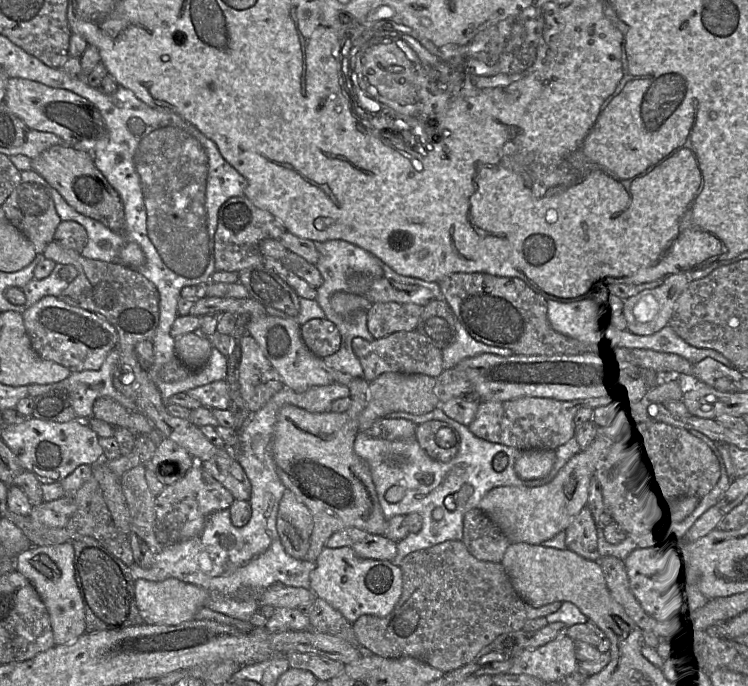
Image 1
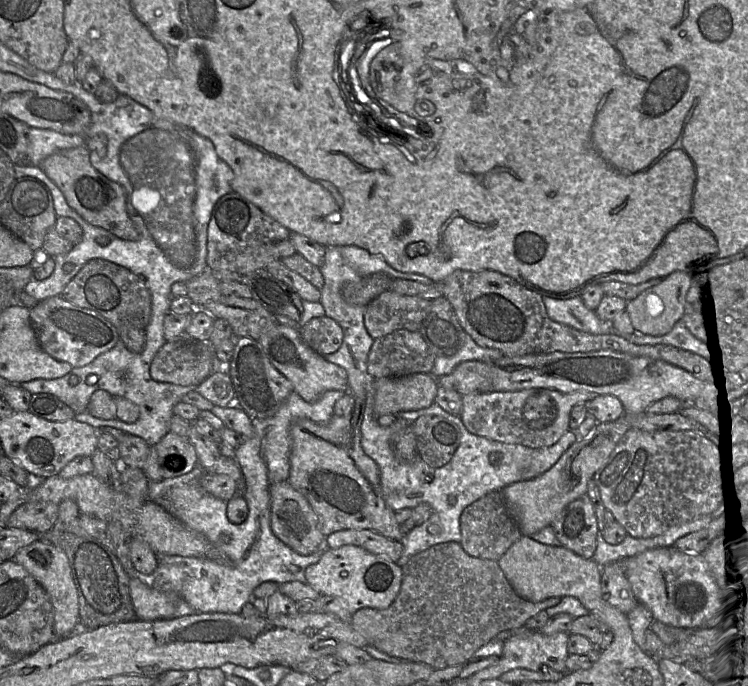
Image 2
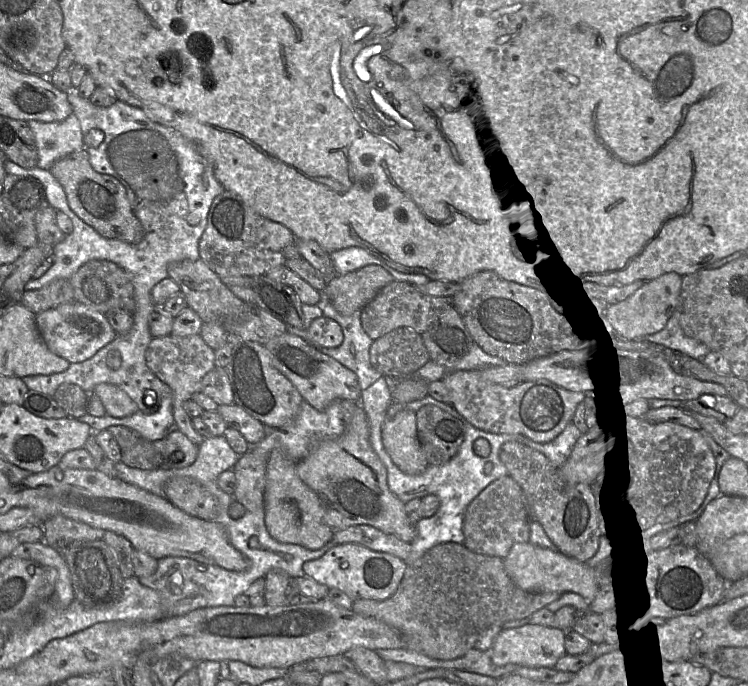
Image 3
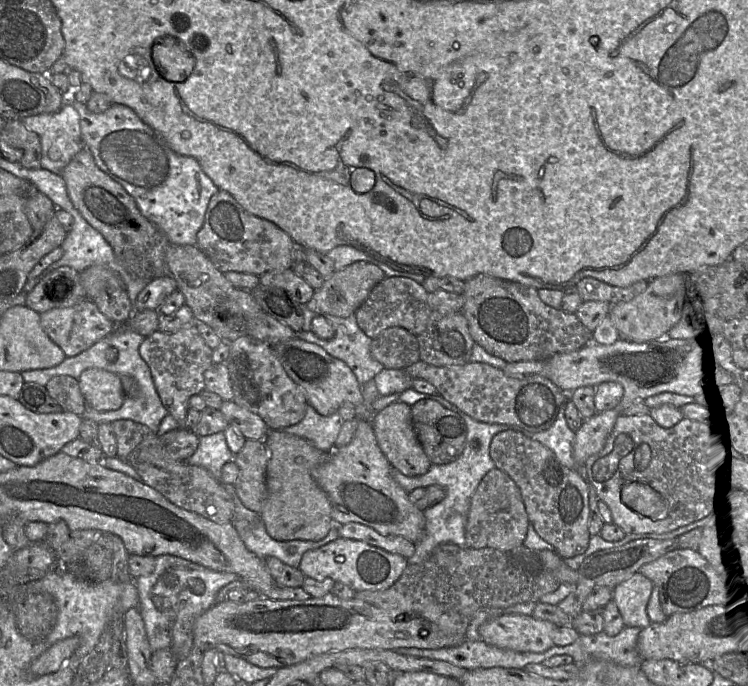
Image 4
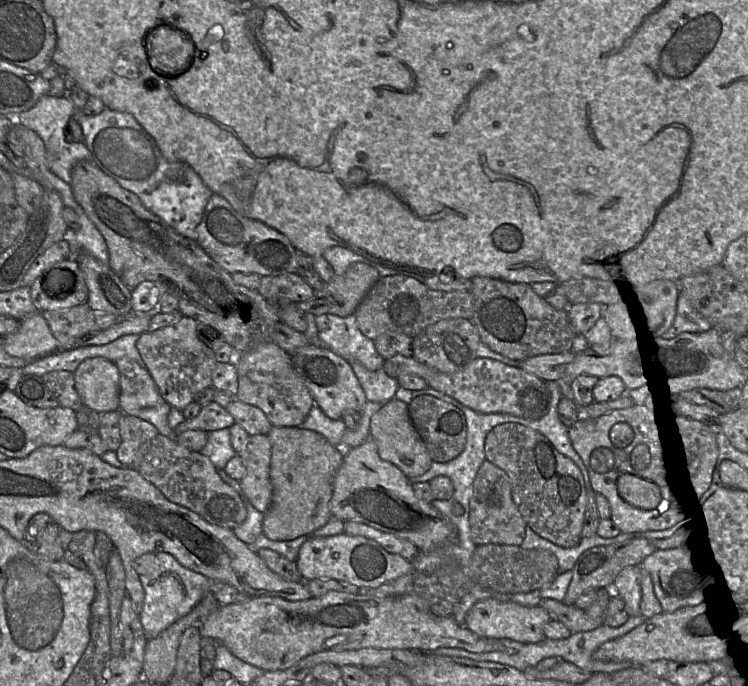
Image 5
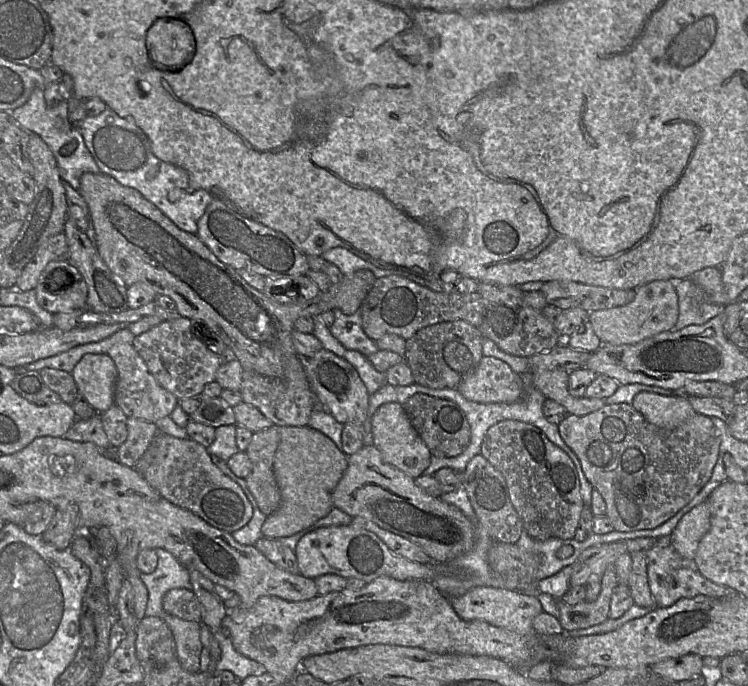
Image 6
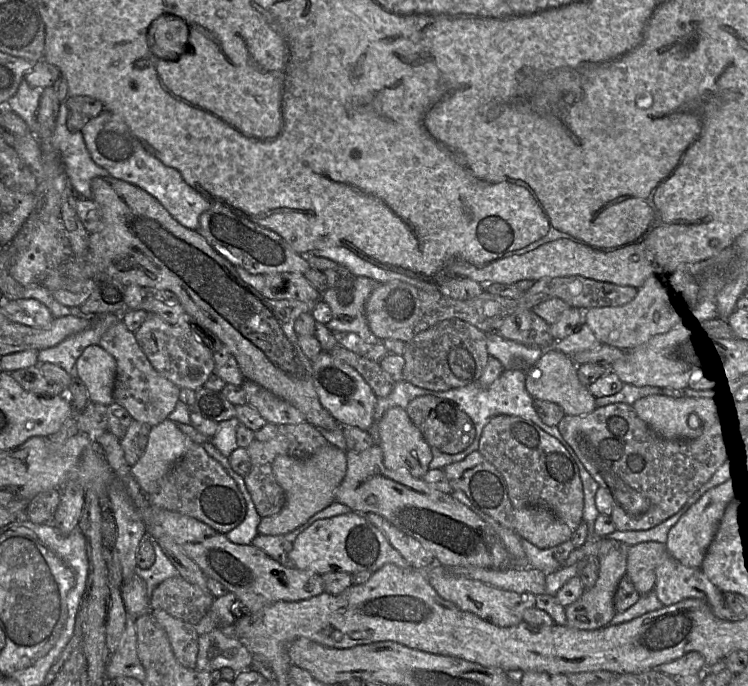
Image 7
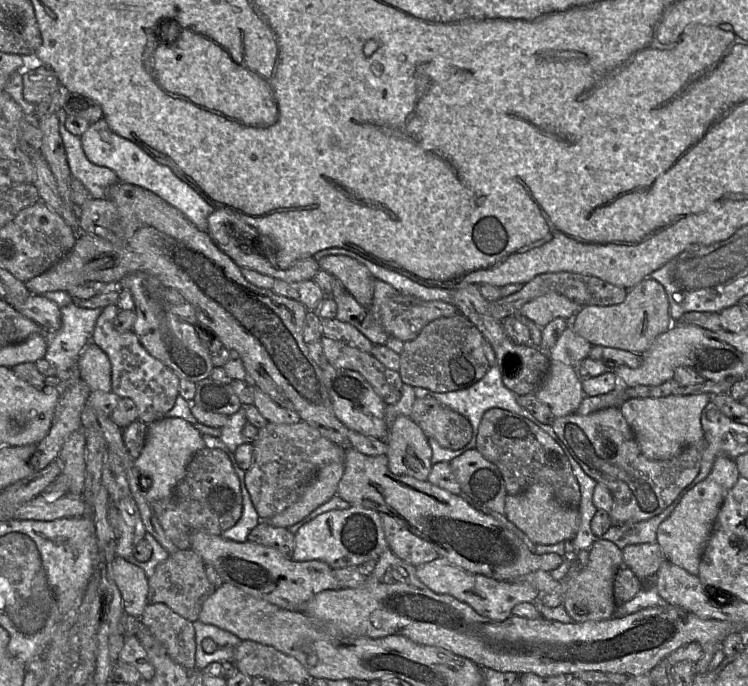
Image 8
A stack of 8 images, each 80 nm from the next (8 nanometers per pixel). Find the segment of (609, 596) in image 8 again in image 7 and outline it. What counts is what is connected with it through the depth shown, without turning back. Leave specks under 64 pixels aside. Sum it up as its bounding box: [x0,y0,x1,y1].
[564,545,629,630]

